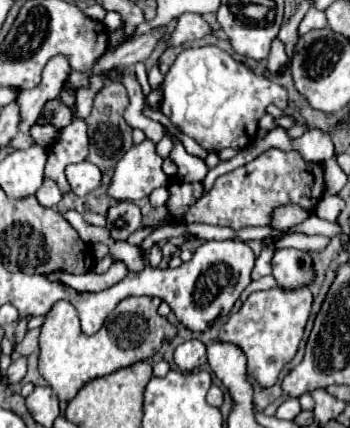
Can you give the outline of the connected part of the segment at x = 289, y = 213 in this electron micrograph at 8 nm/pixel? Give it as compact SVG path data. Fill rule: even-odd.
M284 205L284 207L276 209L270 225L280 229L280 231L286 231L288 227L292 227L296 223L302 223L308 217L310 217L310 213L304 213L304 209L296 209L296 205Z

